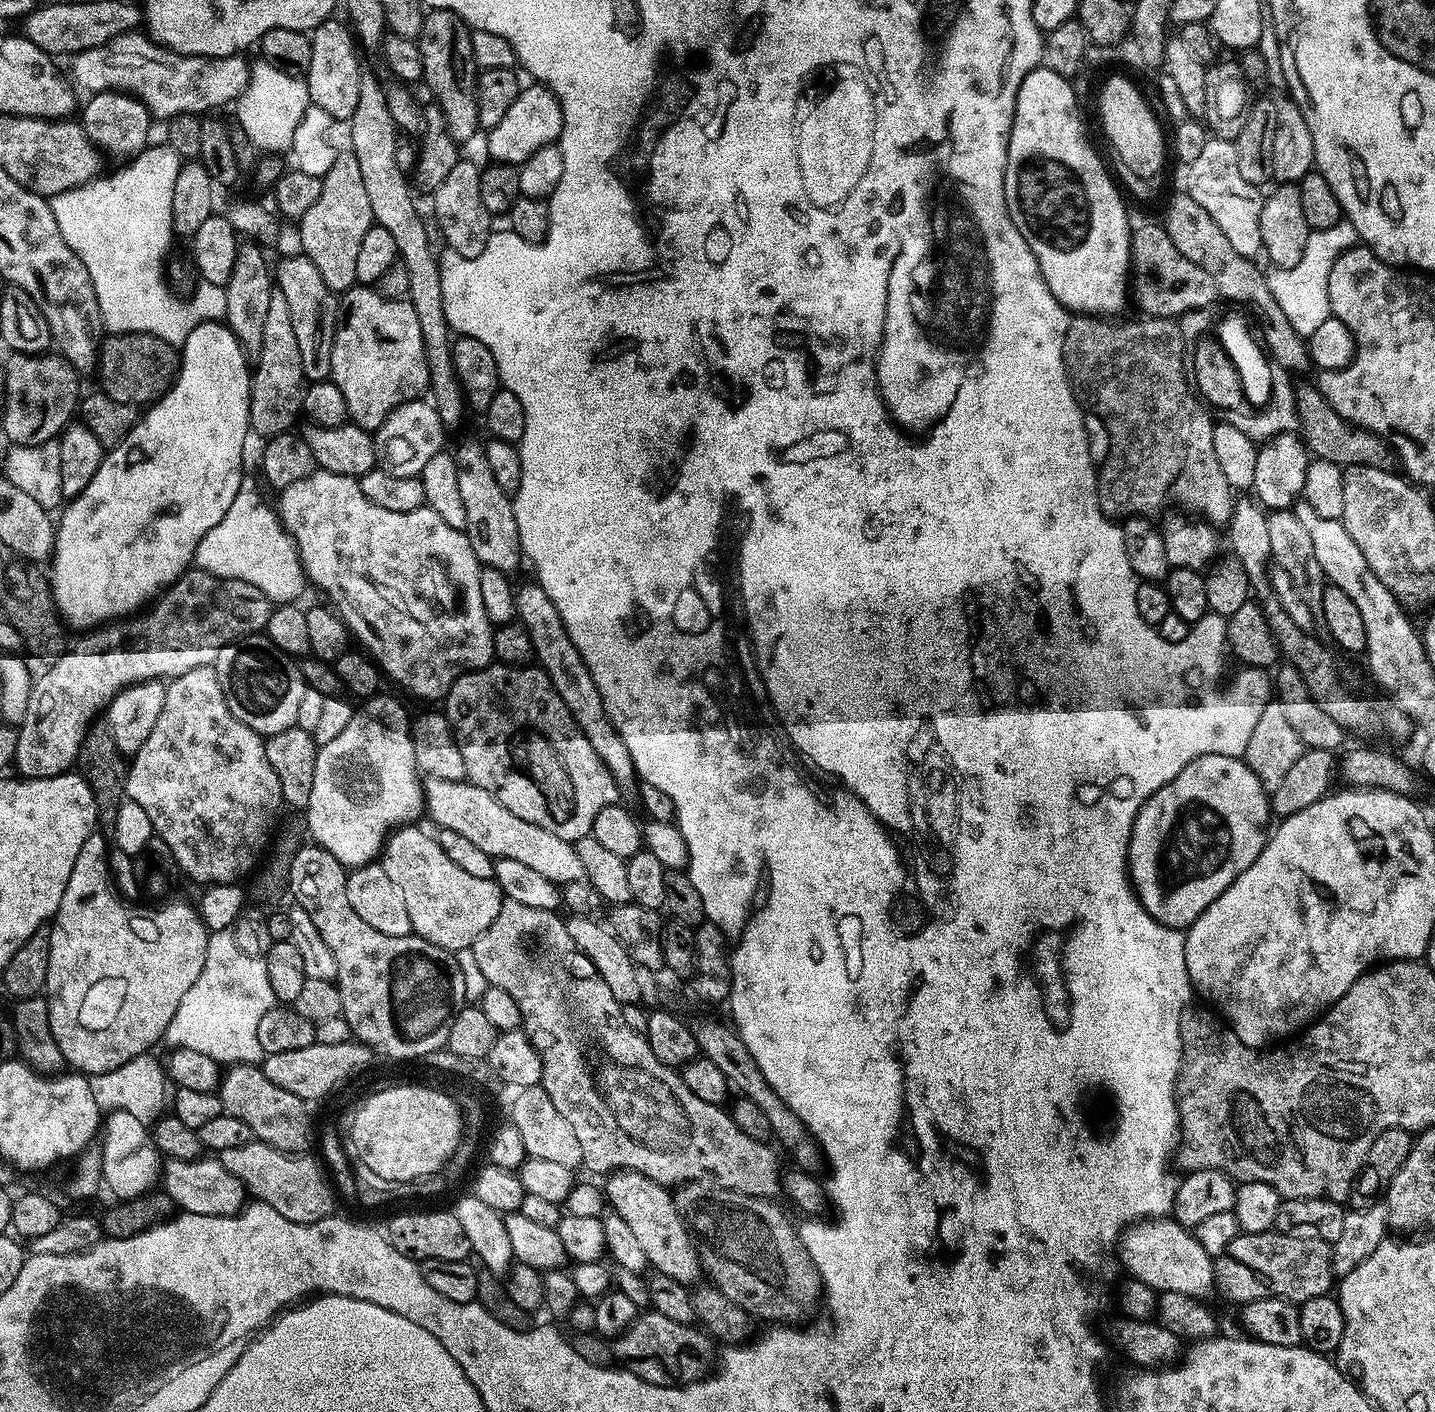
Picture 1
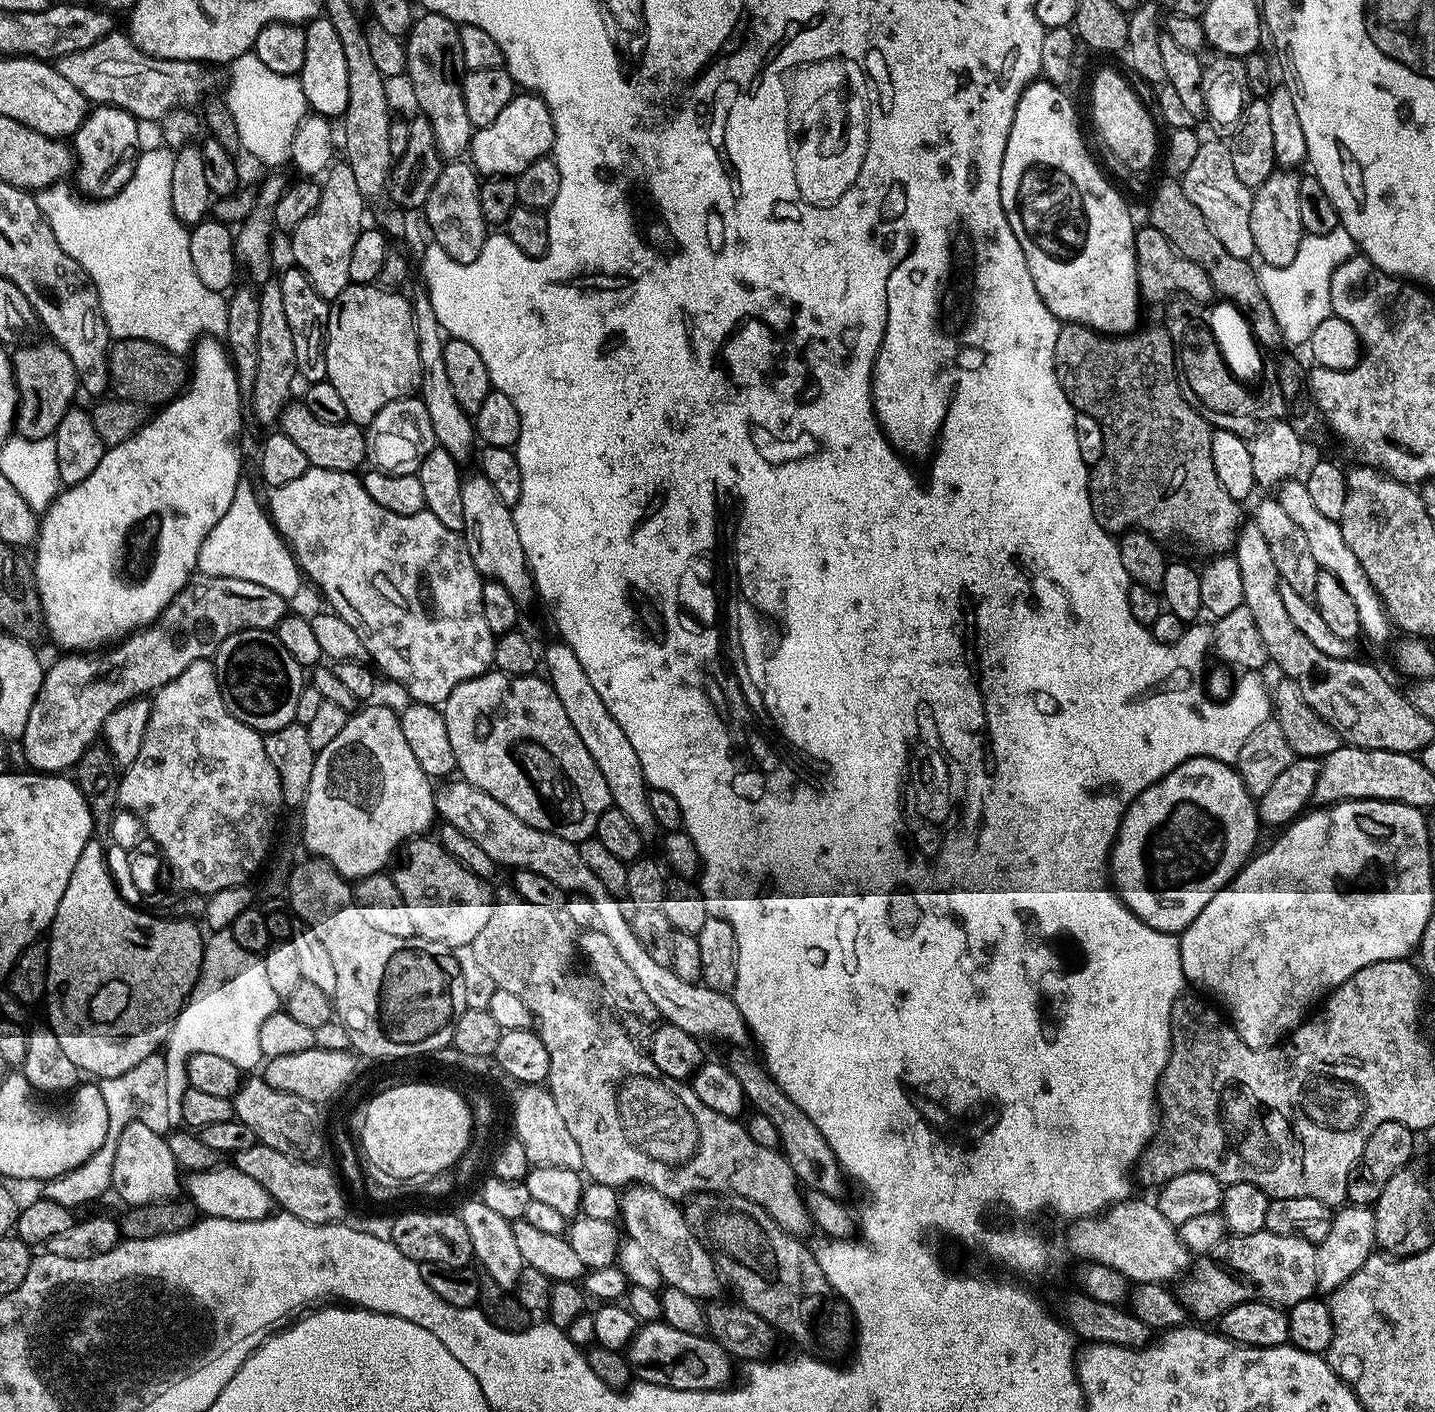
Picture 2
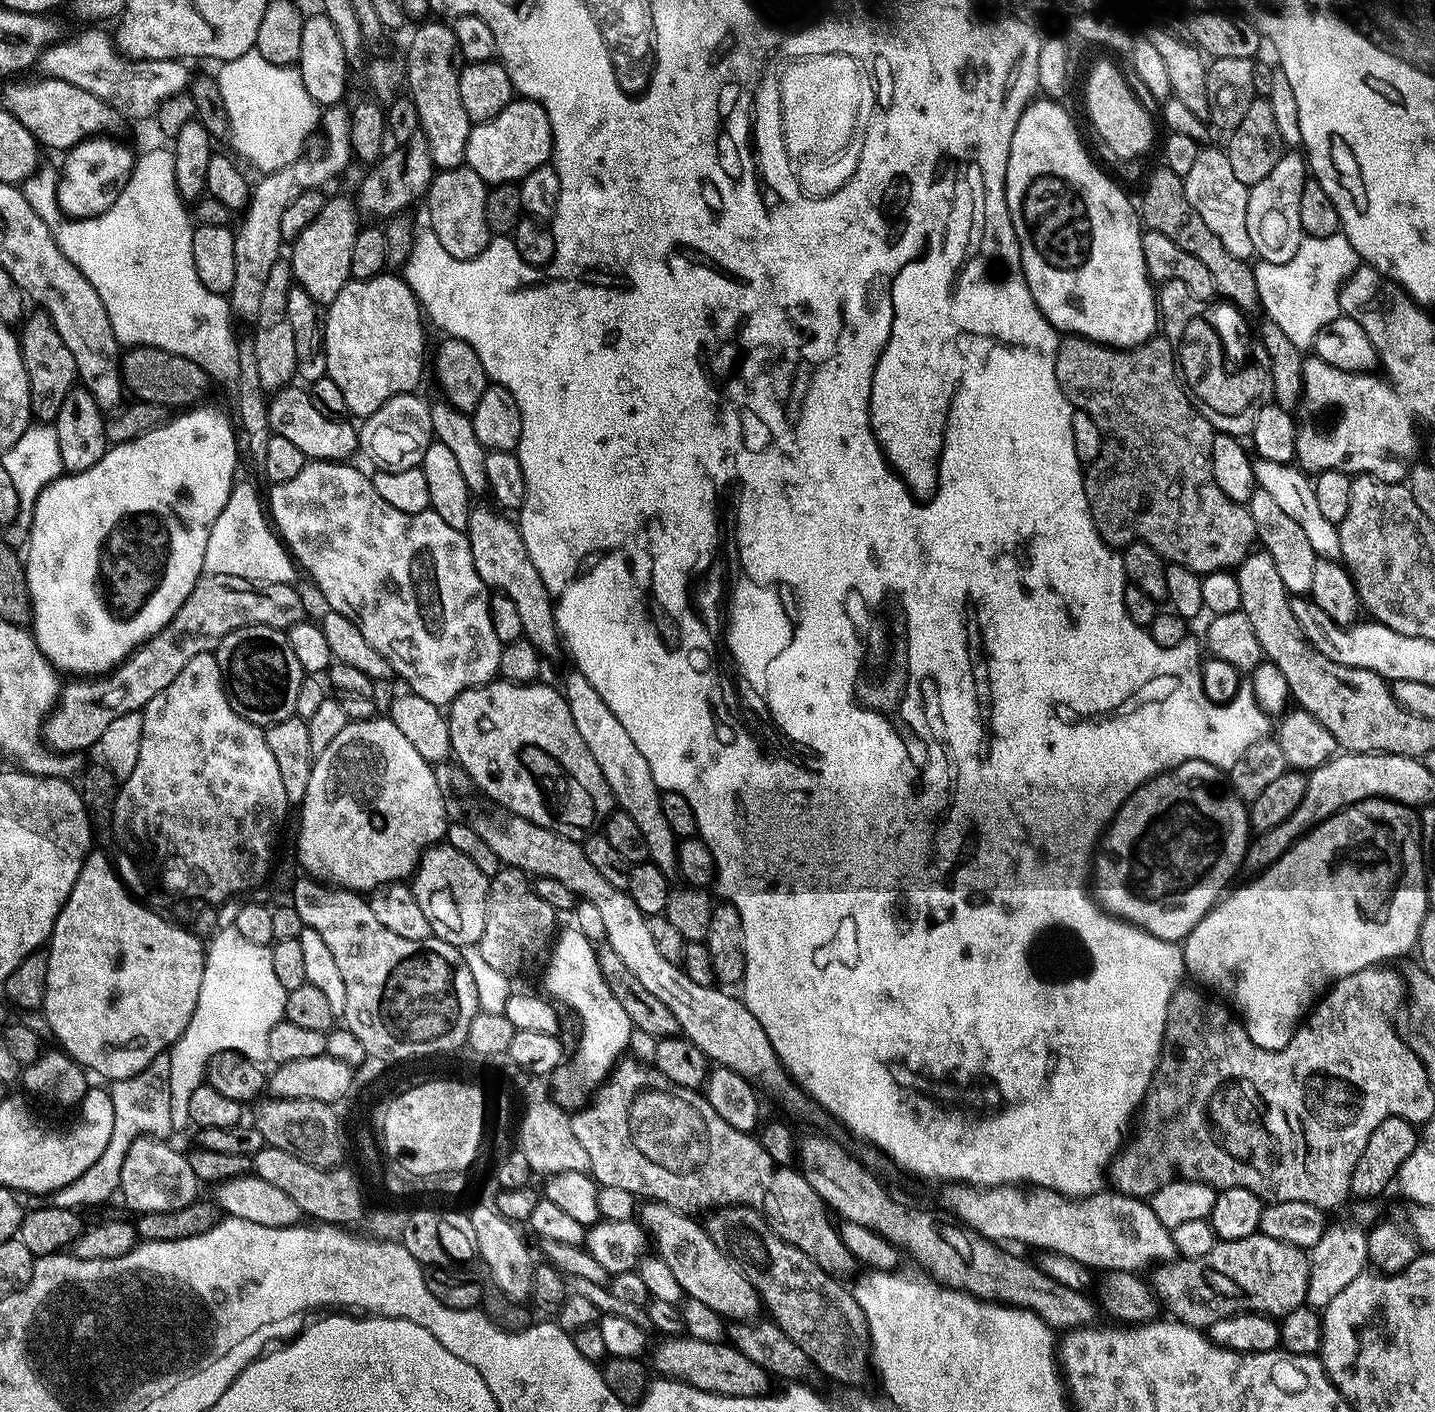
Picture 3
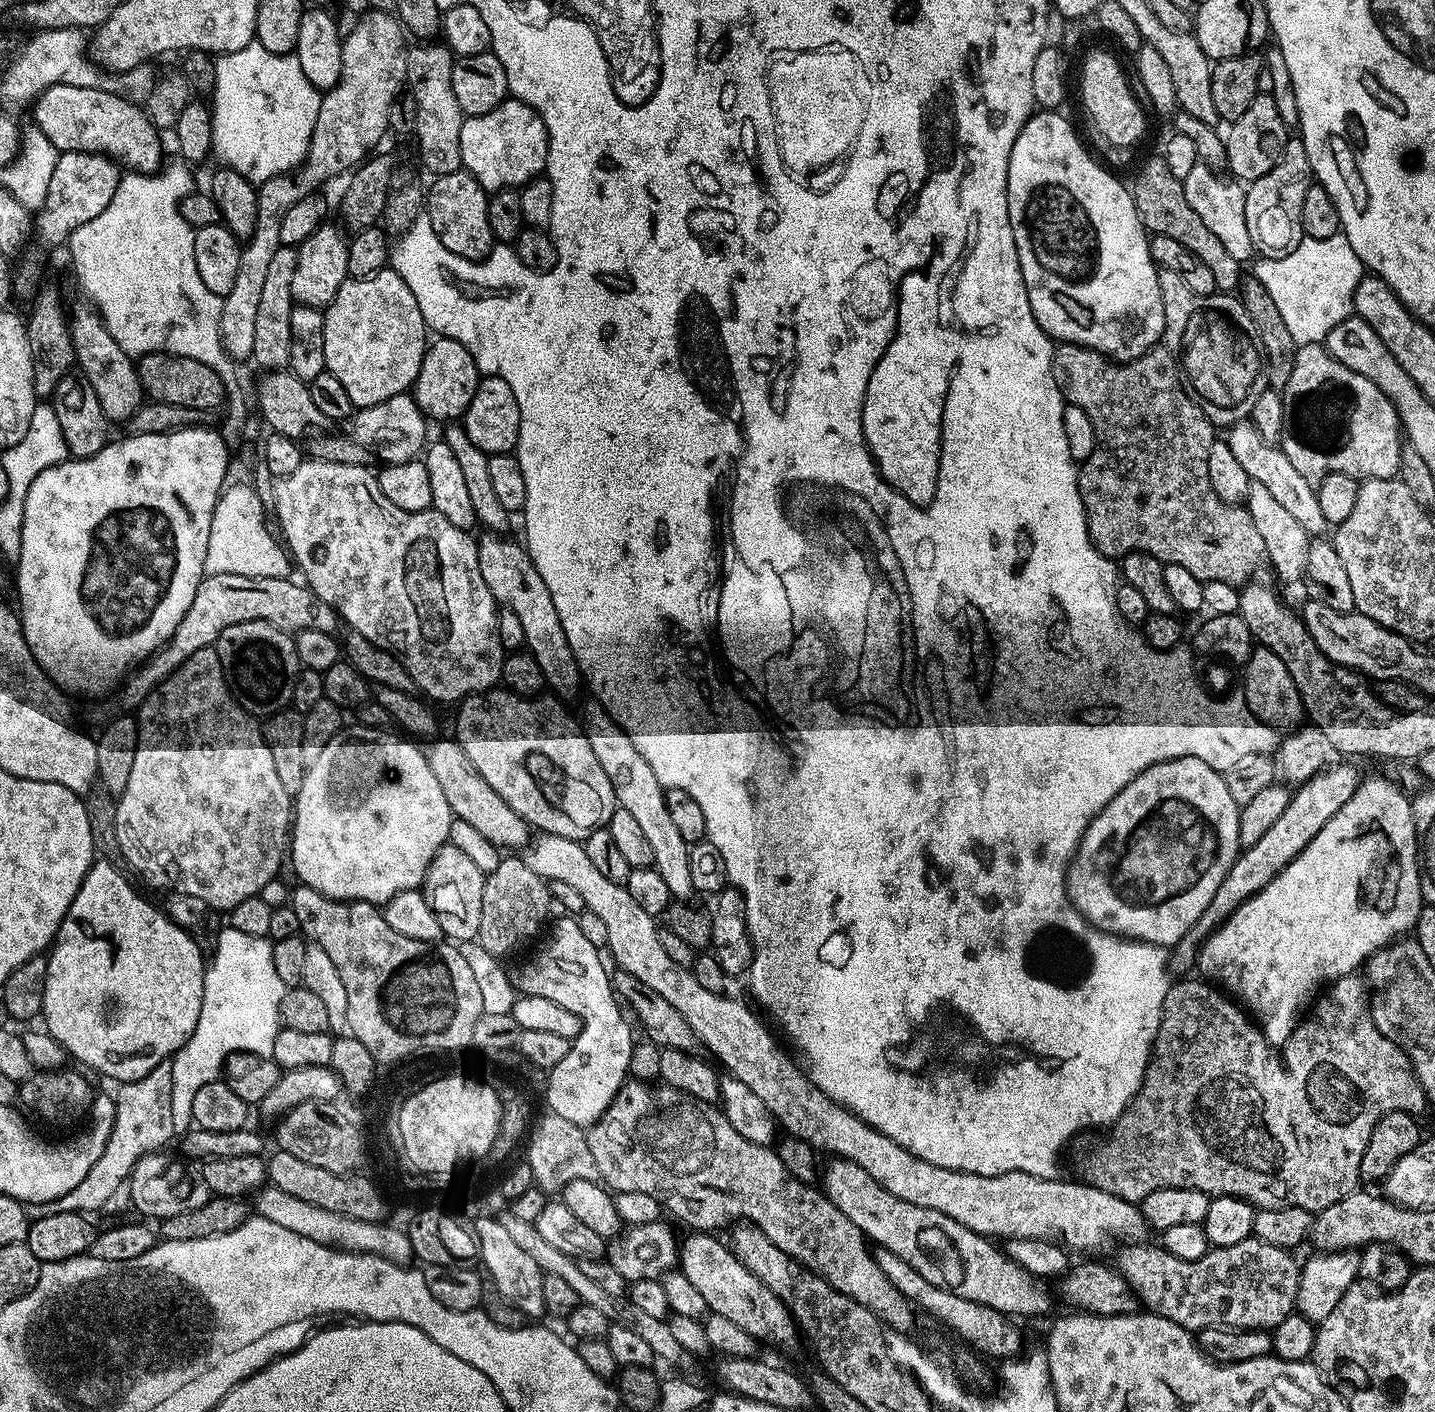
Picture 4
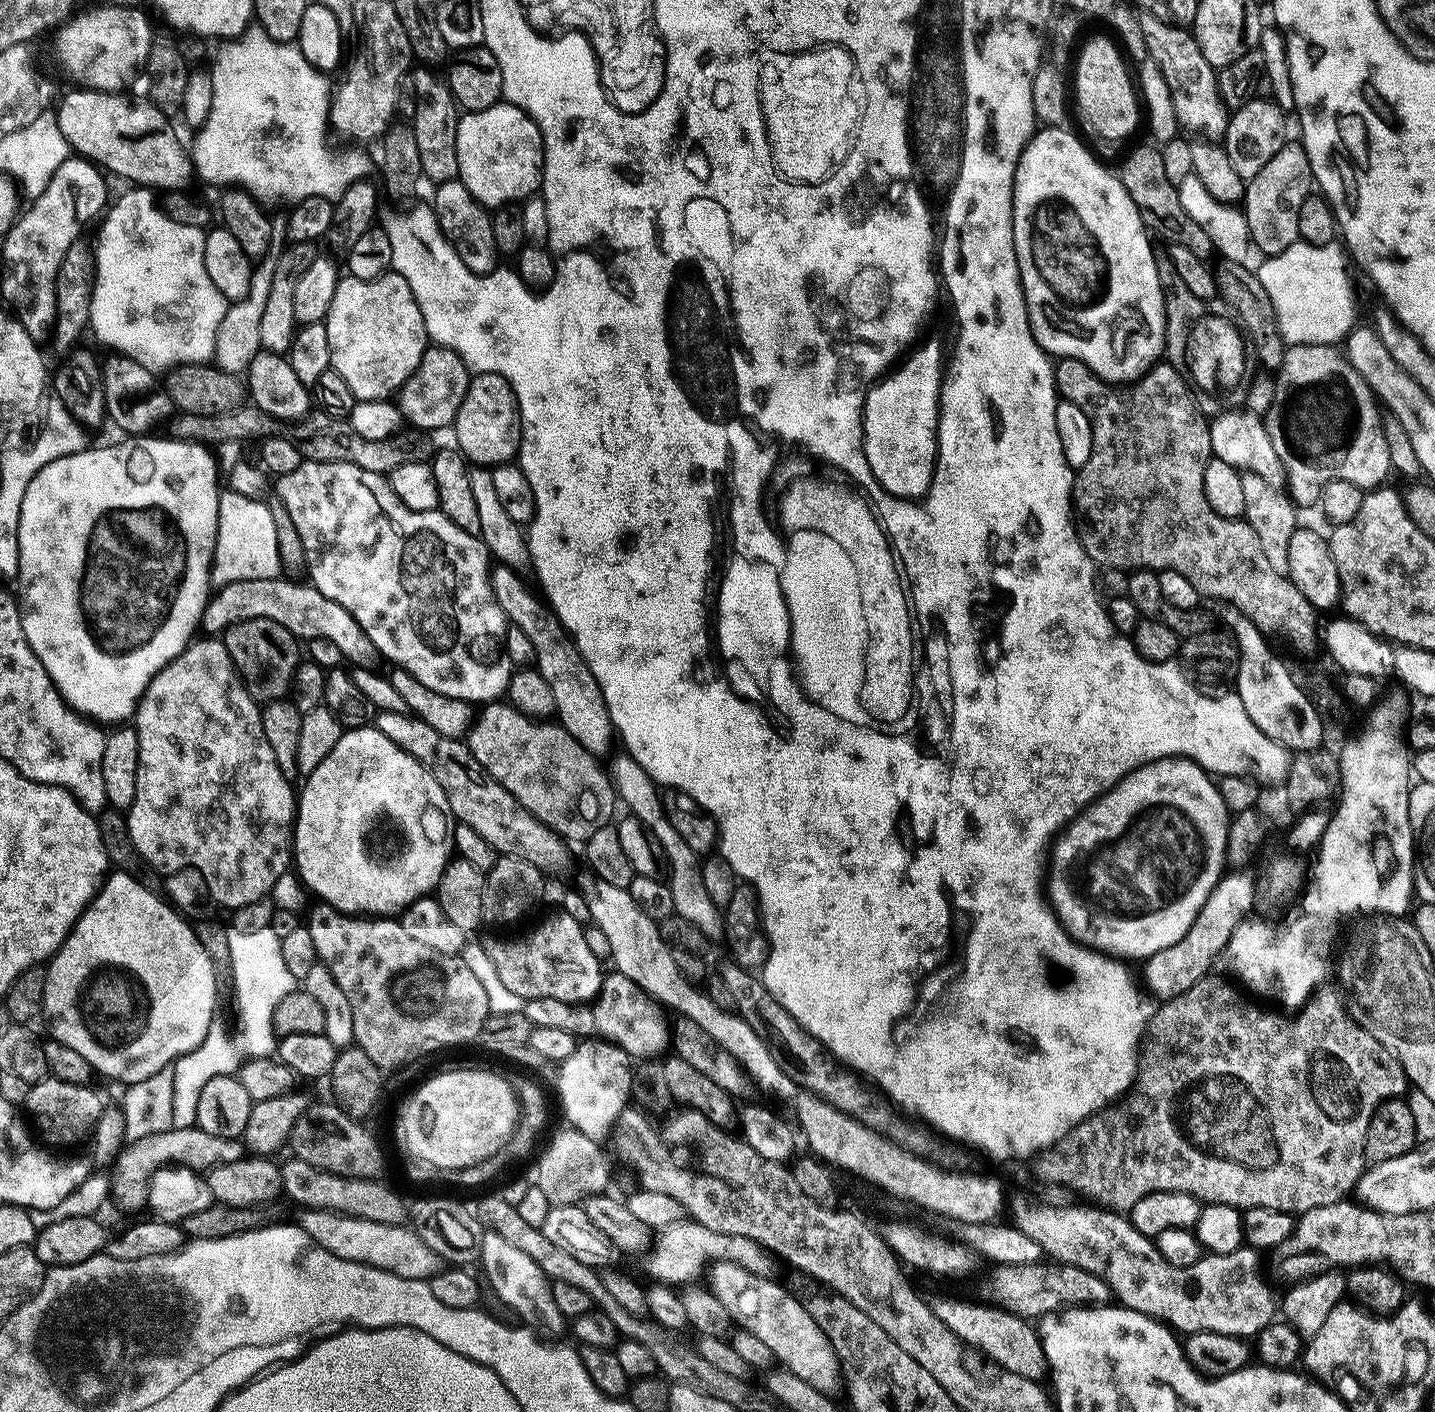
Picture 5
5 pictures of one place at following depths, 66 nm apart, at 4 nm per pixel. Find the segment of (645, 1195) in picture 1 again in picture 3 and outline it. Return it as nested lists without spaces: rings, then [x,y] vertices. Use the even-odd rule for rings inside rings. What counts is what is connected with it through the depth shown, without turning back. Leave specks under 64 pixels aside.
[[[648,1200],[639,1205],[638,1222],[648,1233],[660,1260],[666,1262],[666,1266],[670,1266],[670,1274],[678,1278],[678,1286],[682,1286],[687,1299],[702,1302],[721,1318],[734,1322],[761,1315],[760,1296],[754,1286],[744,1277],[739,1264],[729,1260],[727,1254],[711,1240],[699,1219],[696,1221],[689,1213],[657,1200]]]

